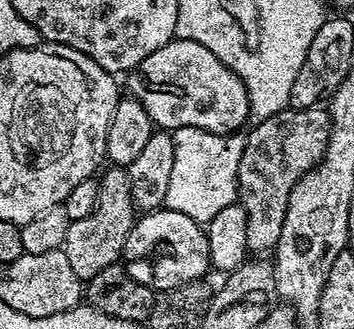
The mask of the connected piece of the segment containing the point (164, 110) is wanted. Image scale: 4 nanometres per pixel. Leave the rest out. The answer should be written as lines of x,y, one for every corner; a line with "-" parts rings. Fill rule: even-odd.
170,40
161,50
153,50
145,62
126,73
126,91
149,114
159,130
203,128
213,134
235,134
251,115
249,98
241,78
201,42

